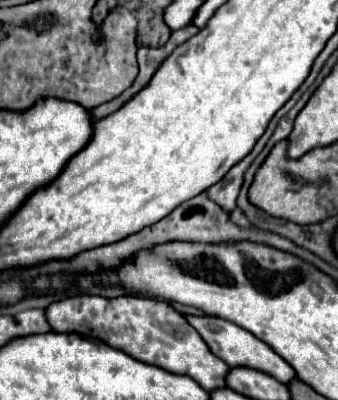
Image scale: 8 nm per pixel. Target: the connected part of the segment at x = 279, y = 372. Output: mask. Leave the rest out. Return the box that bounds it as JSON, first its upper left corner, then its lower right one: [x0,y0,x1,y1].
[186,315,294,383]

